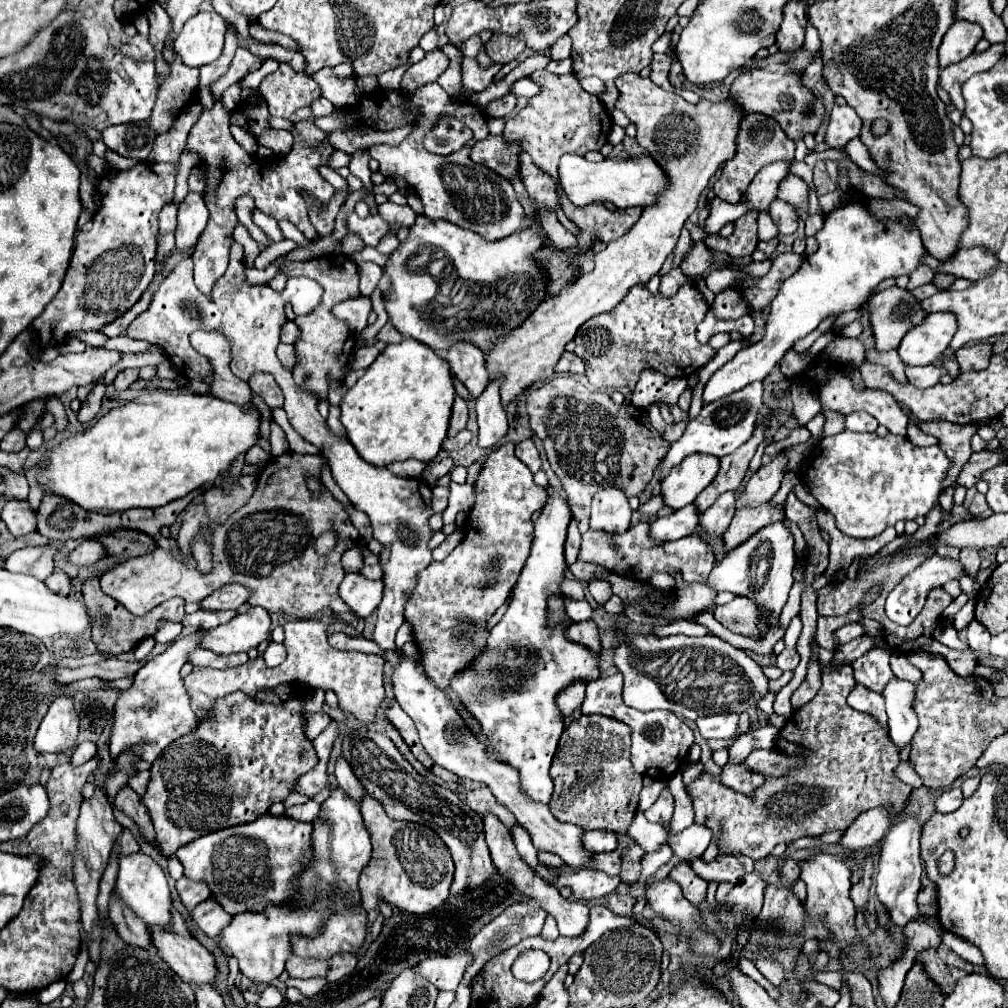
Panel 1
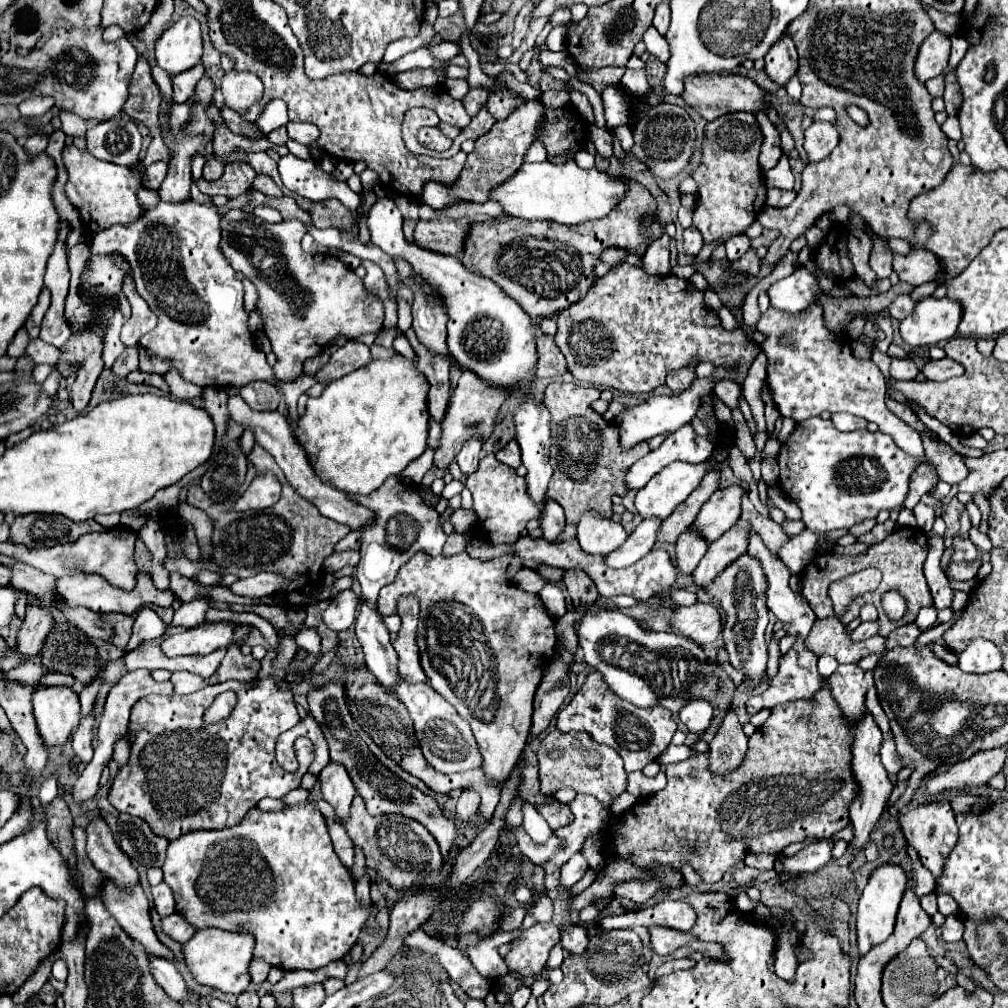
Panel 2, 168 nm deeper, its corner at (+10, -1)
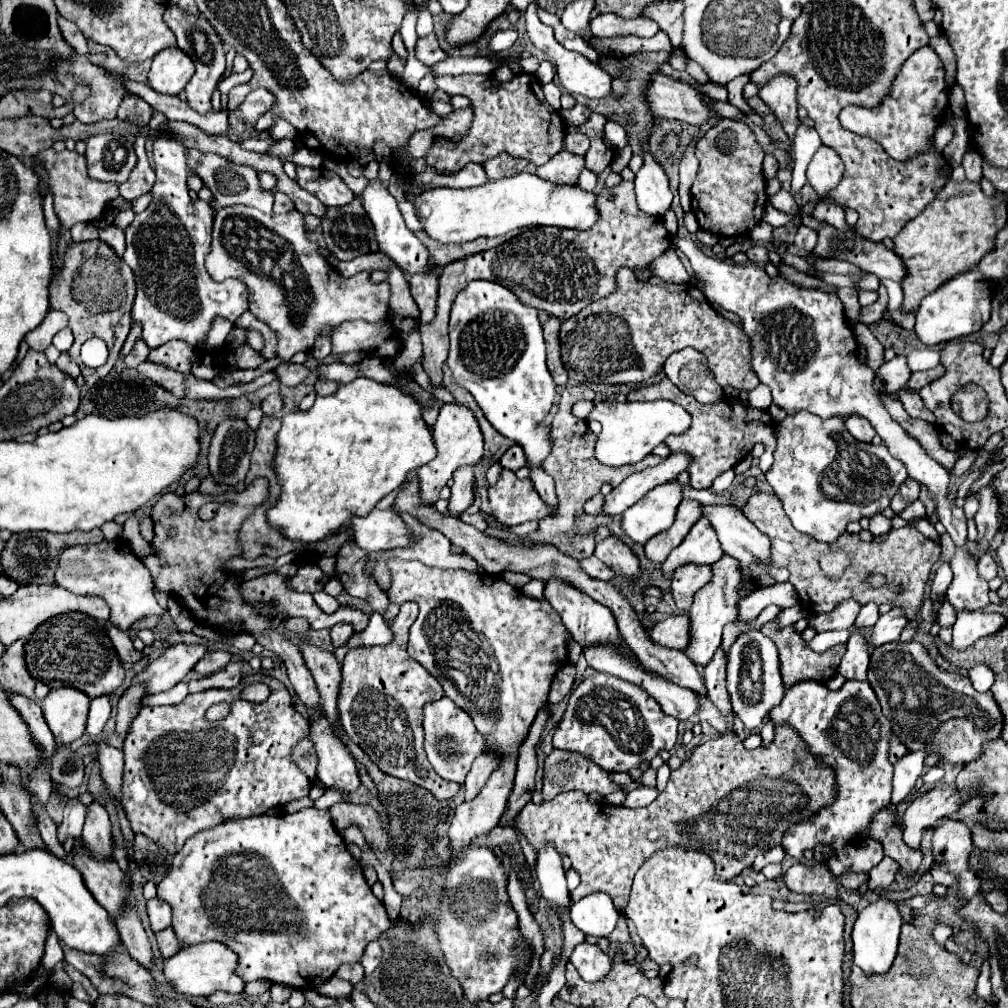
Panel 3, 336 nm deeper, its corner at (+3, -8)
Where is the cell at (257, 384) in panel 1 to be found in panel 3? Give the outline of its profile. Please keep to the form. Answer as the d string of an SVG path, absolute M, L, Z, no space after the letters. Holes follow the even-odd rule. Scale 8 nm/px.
M270 394L270 396L266 396L266 398L262 400L262 404L260 404L260 408L262 408L262 412L264 412L266 416L272 416L272 414L280 412L282 406L284 406L284 400L282 400L280 394Z

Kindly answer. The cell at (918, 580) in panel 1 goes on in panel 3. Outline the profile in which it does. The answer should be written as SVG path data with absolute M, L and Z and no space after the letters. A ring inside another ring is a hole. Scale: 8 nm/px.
M984 554L984 556L978 560L976 570L978 570L978 576L988 582L988 580L992 580L992 578L998 574L998 564L996 564L996 560L994 560L990 554Z

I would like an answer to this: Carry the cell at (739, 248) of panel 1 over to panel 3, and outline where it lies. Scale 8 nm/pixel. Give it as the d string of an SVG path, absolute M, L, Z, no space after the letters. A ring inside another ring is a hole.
M722 118L696 142L696 156L700 168L692 184L692 212L700 228L722 238L748 234L760 224L768 204L766 178L762 174L764 150L756 142L756 134L740 120Z

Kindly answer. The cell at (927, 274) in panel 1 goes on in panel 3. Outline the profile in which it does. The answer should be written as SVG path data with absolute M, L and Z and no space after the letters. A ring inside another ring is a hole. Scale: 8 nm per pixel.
M880 285L877 292L879 295L878 300L871 305L863 307L861 311L860 322L866 325L879 321L882 318L884 309L888 304L888 294L885 286Z

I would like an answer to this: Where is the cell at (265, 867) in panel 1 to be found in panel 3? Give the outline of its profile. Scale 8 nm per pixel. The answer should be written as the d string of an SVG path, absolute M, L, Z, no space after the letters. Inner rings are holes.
M304 808L296 814L282 814L282 816L252 816L252 818L236 818L236 820L226 820L224 824L218 824L210 830L198 832L196 836L192 836L190 840L186 840L184 848L176 854L176 860L180 858L178 868L174 868L160 884L158 884L158 896L164 898L170 906L172 906L172 928L176 932L176 936L182 940L182 946L190 946L190 944L198 944L198 942L208 942L208 940L218 940L224 942L226 946L230 946L238 956L240 956L240 966L238 966L238 974L246 980L258 980L258 978L266 978L270 982L278 982L278 984L288 984L296 990L316 990L322 982L326 982L328 978L334 976L334 972L338 970L338 966L346 964L346 962L360 962L364 948L368 946L368 942L378 940L388 928L392 926L400 926L412 932L412 928L408 924L402 924L400 920L390 920L384 904L372 894L370 886L366 884L366 878L362 874L360 864L350 856L350 852L346 850L344 838L338 834L336 826L330 822L328 810L316 810L312 808Z

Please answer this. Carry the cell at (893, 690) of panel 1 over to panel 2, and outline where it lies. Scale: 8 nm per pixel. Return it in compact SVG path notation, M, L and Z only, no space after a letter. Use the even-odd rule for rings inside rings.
M893 739L883 741L883 745L881 745L881 763L887 769L887 773L899 773L903 769L903 763L901 763L901 757L897 755L897 751L895 751Z

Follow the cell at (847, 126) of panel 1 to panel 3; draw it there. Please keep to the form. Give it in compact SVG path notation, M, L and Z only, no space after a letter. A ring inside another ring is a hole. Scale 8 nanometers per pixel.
M822 144L818 148L818 152L812 156L806 176L808 176L808 182L812 184L812 188L820 196L824 196L832 188L838 186L838 182L842 178L842 170L844 170L844 164L842 164L838 152L834 148L828 148Z

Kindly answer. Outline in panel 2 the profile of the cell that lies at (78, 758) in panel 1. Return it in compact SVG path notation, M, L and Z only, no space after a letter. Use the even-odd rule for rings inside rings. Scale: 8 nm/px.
M93 711L79 723L77 731L73 733L73 739L71 739L71 745L73 745L73 751L75 755L89 763L91 757L93 757L93 747L91 747L91 739L93 739L93 721L95 721L95 715Z

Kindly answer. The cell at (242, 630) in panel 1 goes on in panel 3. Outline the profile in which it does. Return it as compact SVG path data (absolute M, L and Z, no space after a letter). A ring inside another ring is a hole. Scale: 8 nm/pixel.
M184 642L172 644L156 662L152 662L144 672L140 672L134 678L134 682L136 680L148 682L146 694L170 690L192 670L192 666L198 660L204 658L206 652L208 652L206 646L200 646L200 644L184 644Z

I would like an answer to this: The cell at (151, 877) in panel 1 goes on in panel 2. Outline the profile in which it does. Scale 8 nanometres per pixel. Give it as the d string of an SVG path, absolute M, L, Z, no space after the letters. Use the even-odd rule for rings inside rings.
M103 817L89 821L85 833L87 833L87 857L91 859L95 869L99 869L107 879L117 881L117 885L135 885L139 881L135 867L131 865L129 857L121 853Z

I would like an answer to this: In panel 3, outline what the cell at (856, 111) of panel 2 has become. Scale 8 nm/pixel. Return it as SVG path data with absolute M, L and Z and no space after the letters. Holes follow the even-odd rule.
M924 46L906 60L902 72L892 84L892 92L878 108L868 110L862 106L846 106L840 112L840 122L846 130L876 140L892 158L908 160L928 150L928 138L934 136L934 130L944 116L944 108L948 106L948 94L944 90L942 60L930 46Z

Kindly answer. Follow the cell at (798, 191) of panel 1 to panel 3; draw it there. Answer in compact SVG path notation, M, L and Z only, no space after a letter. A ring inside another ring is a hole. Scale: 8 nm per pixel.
M780 190L778 194L774 194L774 196L770 198L770 204L772 204L776 210L780 210L780 212L784 212L784 214L790 214L790 216L794 216L796 210L798 210L798 200L796 200L794 194L790 194L788 190Z

